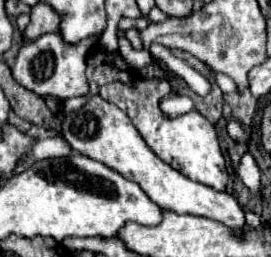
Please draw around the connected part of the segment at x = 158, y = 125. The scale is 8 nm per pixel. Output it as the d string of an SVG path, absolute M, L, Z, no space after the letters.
M145 79L139 85L135 85L135 81L107 83L99 89L99 95L105 101L117 105L131 119L131 123L137 127L137 131L141 133L145 143L151 147L151 151L159 159L163 159L165 163L169 163L173 169L181 171L189 179L205 183L217 191L223 191L229 181L229 175L225 169L225 159L223 159L223 153L219 147L215 127L207 121L205 115L201 115L195 109L185 115L179 115L179 117L163 115L163 111L159 109L159 97L167 95L169 91L171 91L171 85L165 79L159 79L159 81Z

